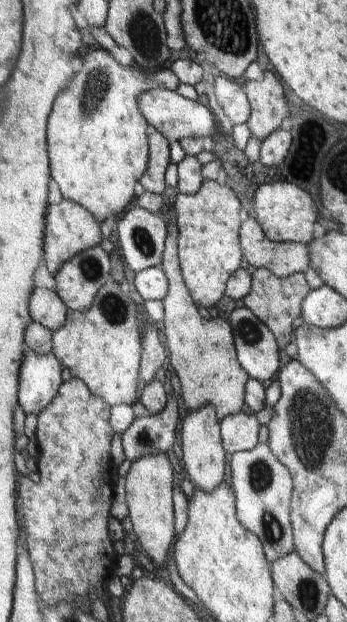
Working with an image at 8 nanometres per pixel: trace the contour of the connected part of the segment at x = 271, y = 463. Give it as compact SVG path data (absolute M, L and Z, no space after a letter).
M258 443L250 451L234 453L230 457L230 471L230 489L234 493L234 509L240 525L258 537L264 557L270 565L290 555L294 551L294 535L290 525L290 497L294 487L290 471L274 457L274 453L264 443Z

